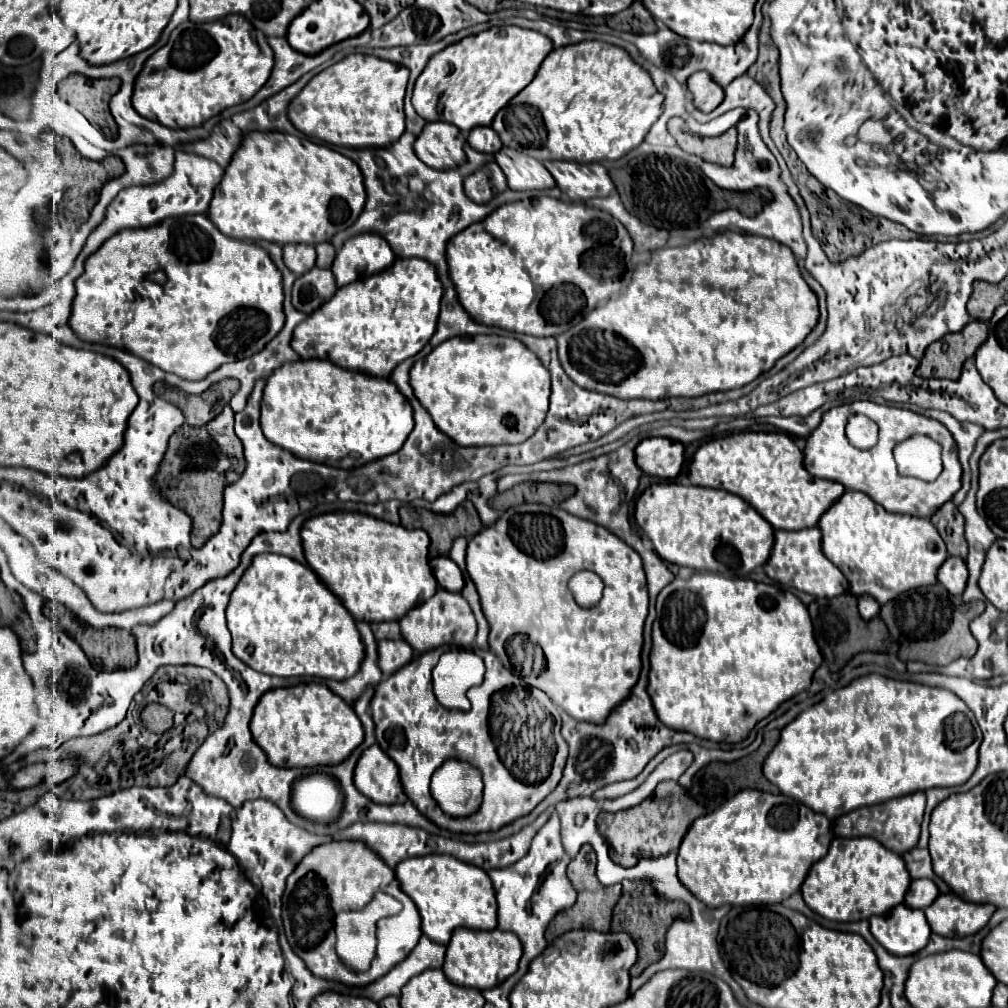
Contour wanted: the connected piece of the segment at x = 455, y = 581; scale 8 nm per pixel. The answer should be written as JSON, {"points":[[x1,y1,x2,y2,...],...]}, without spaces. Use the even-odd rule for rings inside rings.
{"points":[[449,557,431,559,431,567,433,567,433,573,443,589,447,589,447,591,461,591,463,589,463,585,465,585,463,573]]}

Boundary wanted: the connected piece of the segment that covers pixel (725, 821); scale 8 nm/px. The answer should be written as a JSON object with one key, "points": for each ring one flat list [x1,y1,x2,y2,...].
{"points":[[745,789,733,795,715,811,695,819,677,851,679,881,709,909,721,905,775,905,799,891,809,867,827,855,831,841,831,821,823,817,823,813,815,813,801,801,787,795,771,795]]}

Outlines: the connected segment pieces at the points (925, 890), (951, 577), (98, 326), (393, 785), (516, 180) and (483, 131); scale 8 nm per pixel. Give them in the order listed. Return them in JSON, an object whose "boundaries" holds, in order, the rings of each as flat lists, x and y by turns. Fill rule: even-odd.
{"boundaries":[[[911,881,907,897,905,897,905,905,913,907,913,909,925,909,927,905,931,905,931,901,935,901,935,897,939,895,939,889,933,881]],[[947,557,947,561,939,569,939,581,951,595,961,595,967,587,967,567,959,557]],[[205,213,167,219,147,229,123,229,123,233,115,233,85,261,85,271,75,281,75,289,71,329,75,329,77,337,89,343,127,349,187,381,199,381,223,363,255,355,285,323,281,273,269,253,253,243,223,235],[155,271,167,275,163,285,149,279]],[[377,743,361,755,355,767,355,787,375,803,391,805,395,801,407,801,397,765,379,749]],[[501,149,495,155,499,167,507,175,509,187,513,191,527,191,527,189,551,189,555,187,553,175,533,157,517,153,515,149]],[[475,127,475,129,471,129,469,135,467,135,467,143,475,151,489,153,489,155,495,155,503,147,499,135,491,127]]]}

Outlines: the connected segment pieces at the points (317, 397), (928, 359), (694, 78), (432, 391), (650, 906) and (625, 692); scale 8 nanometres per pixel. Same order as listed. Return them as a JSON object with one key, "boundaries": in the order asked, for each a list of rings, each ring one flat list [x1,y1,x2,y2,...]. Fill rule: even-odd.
{"boundaries":[[[307,359,275,369,261,401,263,435,277,447,339,469,353,469,397,453,413,431,413,411,389,379]],[[971,321,959,333,947,333,941,341,927,347,919,369,921,377,959,379,963,363,975,355,979,345,987,339,987,325,983,321]],[[697,71,687,79,687,87,693,95,693,105,701,111,713,111,723,101,723,89,709,77,707,71]],[[453,337,414,363,409,383,435,427,461,447,523,443,537,431,549,409,549,371,513,337]],[[623,881,623,895,617,901,613,909,613,925,611,931,625,931,631,935,635,945,663,945,665,943,665,933,667,927,675,919,689,919,689,907,681,901,677,903,667,903,659,901,657,895,653,895,645,885,635,883,635,881]],[[523,503,507,509,495,525,485,527,469,539,467,571,477,585,481,607,491,629,489,647,501,659,501,663,511,669,511,673,521,677,527,685,543,689,557,707,577,721,601,725,607,721,611,711,629,697,641,673,643,625,649,613,645,571,635,549,631,549,605,527,575,517,561,507],[585,569,597,573,605,583,601,601,591,609,579,607,567,587,569,579,577,571],[517,635,527,641,521,647,521,653,509,653,507,643,511,643]]]}

